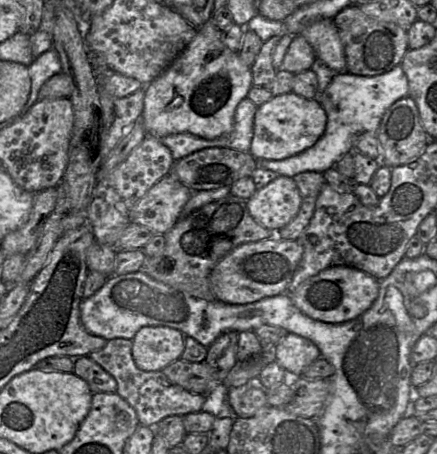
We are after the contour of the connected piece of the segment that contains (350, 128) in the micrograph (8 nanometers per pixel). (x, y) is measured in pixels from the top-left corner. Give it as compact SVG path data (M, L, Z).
M316 58L310 70L317 76L318 101L327 115L324 134L312 147L297 155L283 160L258 160L257 167L292 178L303 172L324 173L335 167L345 154L355 152L355 140L359 134L364 132L376 134L386 110L394 102L409 94L408 79L401 64L383 74L362 76L348 72L336 73L322 60Z

